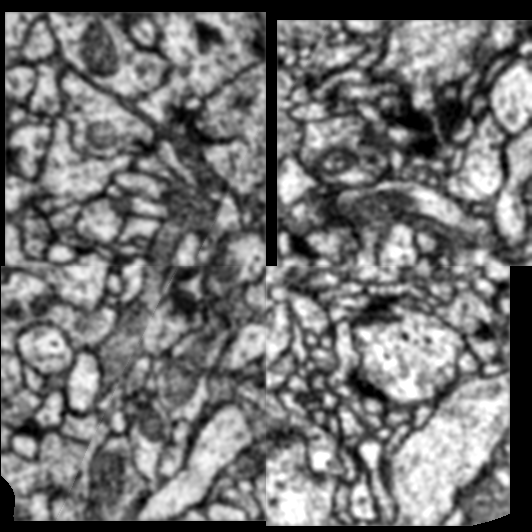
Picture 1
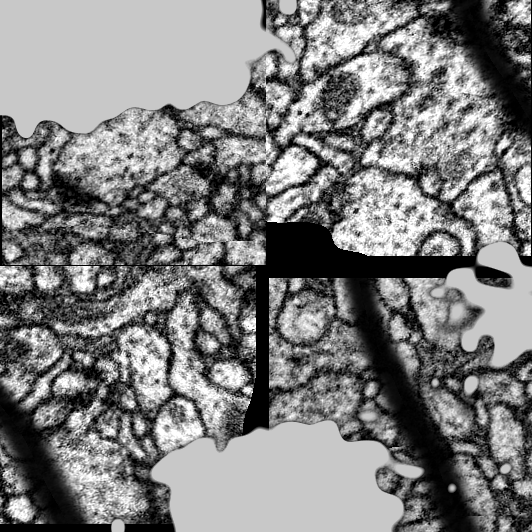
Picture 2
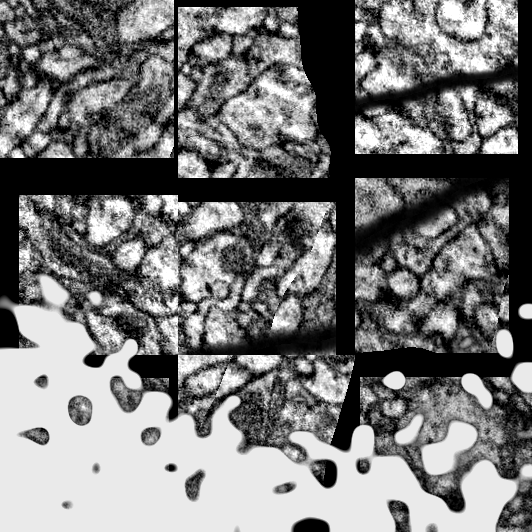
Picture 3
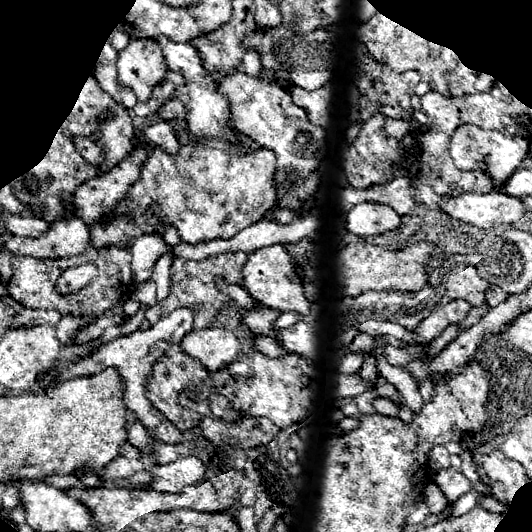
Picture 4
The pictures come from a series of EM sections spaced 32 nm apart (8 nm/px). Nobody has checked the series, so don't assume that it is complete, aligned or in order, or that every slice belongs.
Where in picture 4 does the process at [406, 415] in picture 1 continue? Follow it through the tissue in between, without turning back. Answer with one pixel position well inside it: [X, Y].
[433, 499]

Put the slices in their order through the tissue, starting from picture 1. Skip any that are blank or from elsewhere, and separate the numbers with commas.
1, 2, 3, 4

